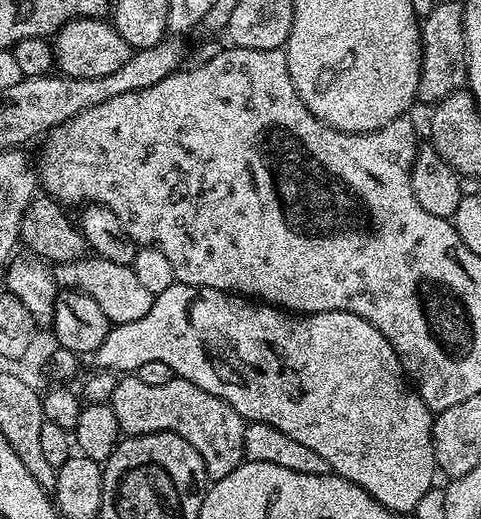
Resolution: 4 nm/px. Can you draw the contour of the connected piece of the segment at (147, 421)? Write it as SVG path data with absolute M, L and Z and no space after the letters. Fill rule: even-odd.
M137 376L119 378L117 388L113 388L113 396L109 403L113 416L117 416L117 424L124 435L152 434L153 432L173 432L181 436L203 457L207 465L208 479L224 478L244 462L245 428L247 422L225 400L205 392L205 388L197 388L197 384L189 384L183 378L169 380L169 384L145 384Z

